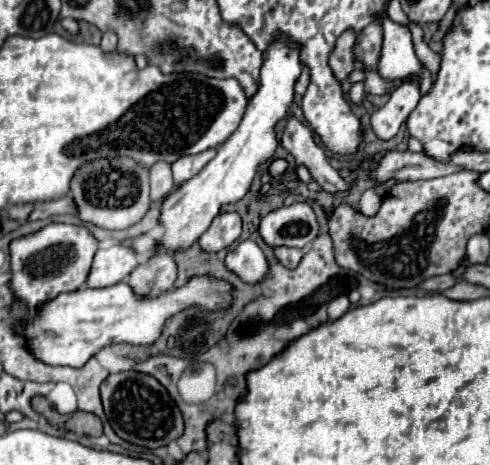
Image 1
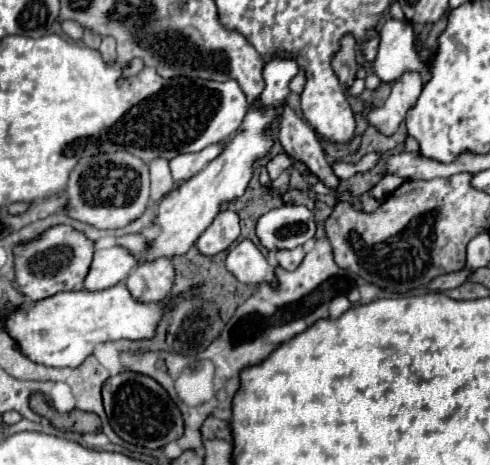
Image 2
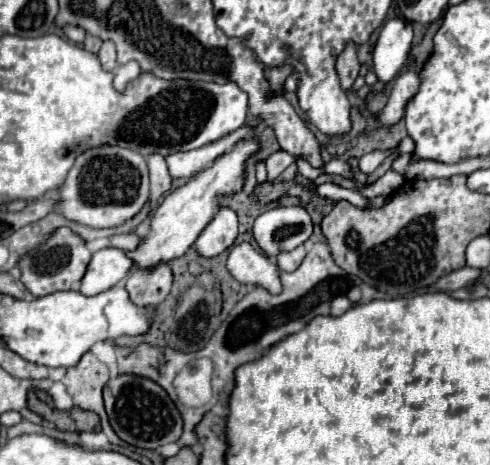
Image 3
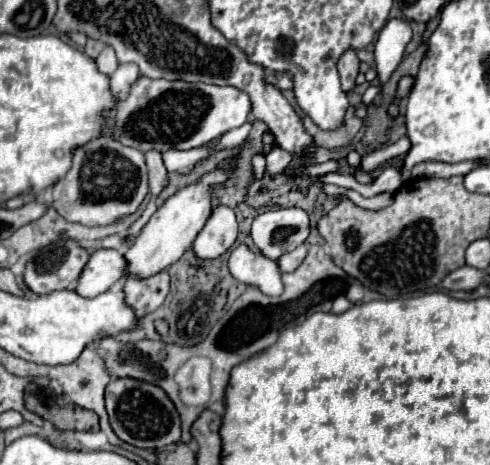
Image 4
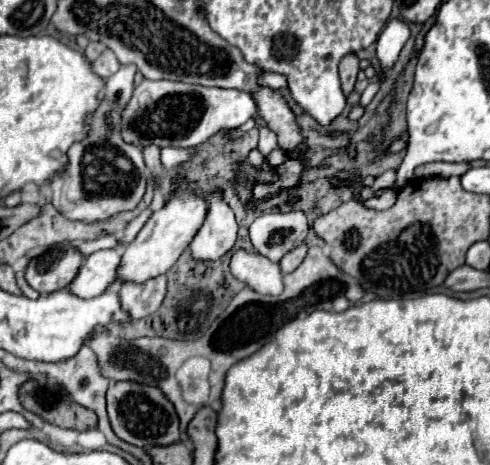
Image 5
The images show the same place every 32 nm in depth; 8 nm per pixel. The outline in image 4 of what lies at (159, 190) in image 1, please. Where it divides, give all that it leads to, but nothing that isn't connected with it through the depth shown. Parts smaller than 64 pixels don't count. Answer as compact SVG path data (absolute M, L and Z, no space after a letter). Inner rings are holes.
M152 150L152 152L146 152L146 166L148 166L148 172L150 172L150 190L152 190L152 198L166 186L166 168L162 164L162 156L160 152Z

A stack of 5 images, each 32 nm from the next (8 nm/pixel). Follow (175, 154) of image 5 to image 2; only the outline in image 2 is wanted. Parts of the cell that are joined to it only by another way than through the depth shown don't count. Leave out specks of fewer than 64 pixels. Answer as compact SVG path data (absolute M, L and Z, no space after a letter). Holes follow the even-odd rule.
M228 140L220 142L220 144L210 144L208 148L200 150L200 152L188 152L188 154L180 154L180 156L174 156L170 160L170 170L172 170L172 178L176 182L182 182L182 180L190 180L194 174L198 174L204 166L208 166L222 150L224 150L224 144L228 144Z

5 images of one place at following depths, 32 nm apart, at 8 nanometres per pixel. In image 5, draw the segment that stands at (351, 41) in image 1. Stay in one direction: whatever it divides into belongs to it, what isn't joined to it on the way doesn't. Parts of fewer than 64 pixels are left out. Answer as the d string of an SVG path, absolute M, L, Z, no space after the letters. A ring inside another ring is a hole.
M350 54L340 62L340 80L342 80L342 92L346 98L354 90L356 74L358 74L358 58L354 54Z

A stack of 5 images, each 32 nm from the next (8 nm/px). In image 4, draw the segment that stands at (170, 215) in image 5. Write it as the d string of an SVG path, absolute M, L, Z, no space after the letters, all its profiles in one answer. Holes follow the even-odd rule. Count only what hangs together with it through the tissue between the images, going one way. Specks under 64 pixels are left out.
M216 170L212 174L206 174L202 178L202 182L198 182L194 186L186 186L184 190L170 196L162 204L162 208L158 208L152 214L148 224L142 228L142 232L136 236L136 240L124 252L124 260L128 260L128 268L124 270L124 274L144 278L144 276L154 276L156 272L168 270L184 254L184 250L190 248L190 244L202 230L204 222L208 220L210 208L212 208L210 188L218 182L224 182L226 178L228 178L228 172Z

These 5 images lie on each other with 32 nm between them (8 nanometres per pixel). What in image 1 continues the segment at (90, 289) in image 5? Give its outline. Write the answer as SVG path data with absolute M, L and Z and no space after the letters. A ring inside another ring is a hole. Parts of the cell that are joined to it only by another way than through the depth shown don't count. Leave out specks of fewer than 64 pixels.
M114 244L106 250L98 250L94 254L92 270L88 274L88 288L106 288L122 282L128 274L138 266L138 260L126 244Z

